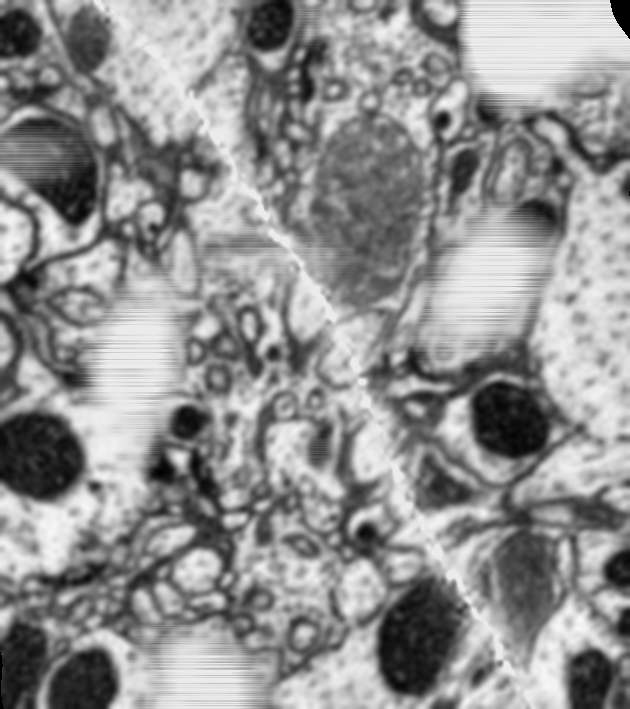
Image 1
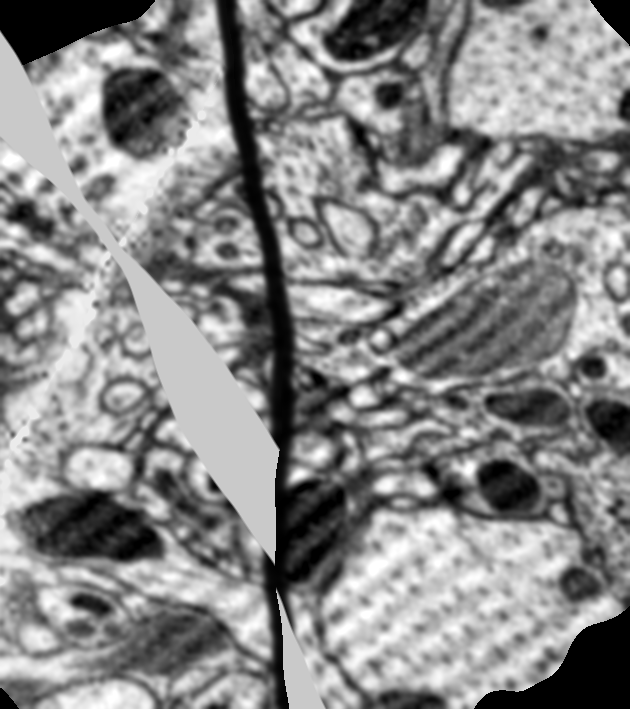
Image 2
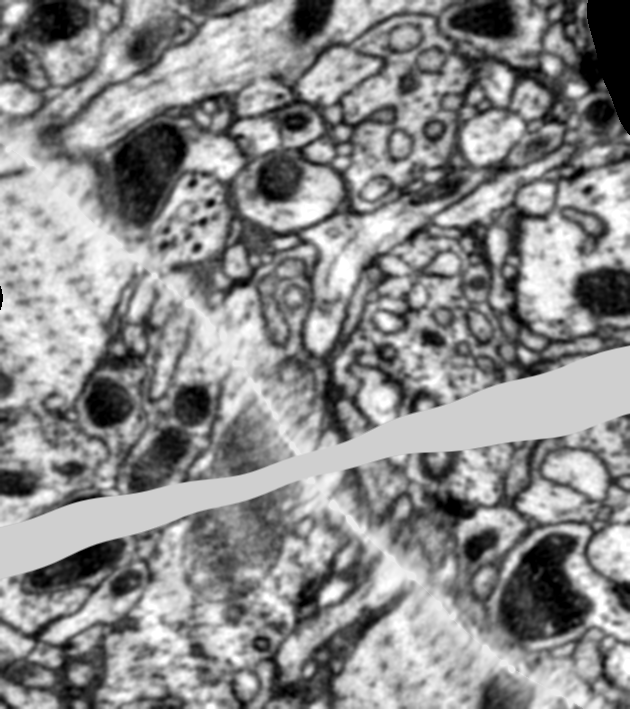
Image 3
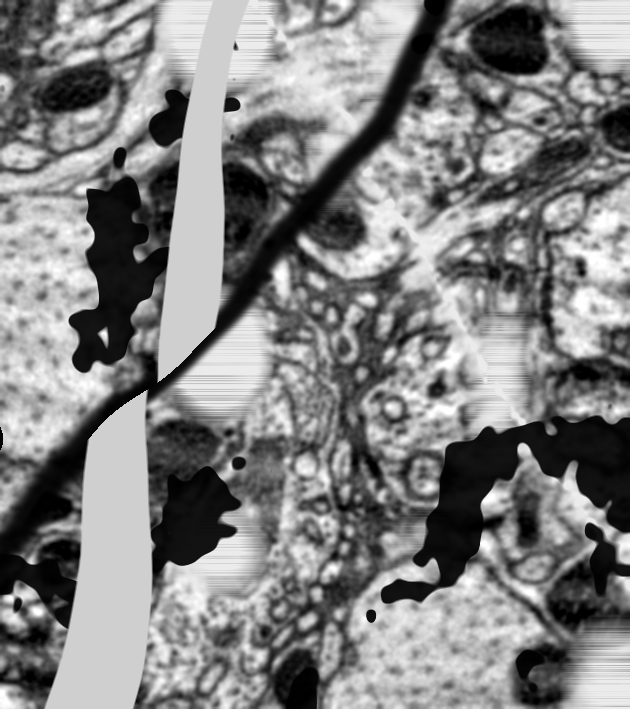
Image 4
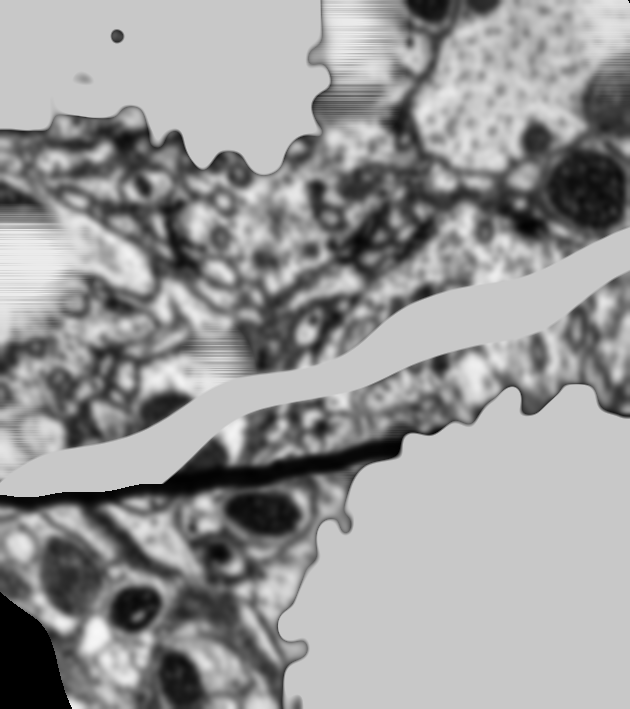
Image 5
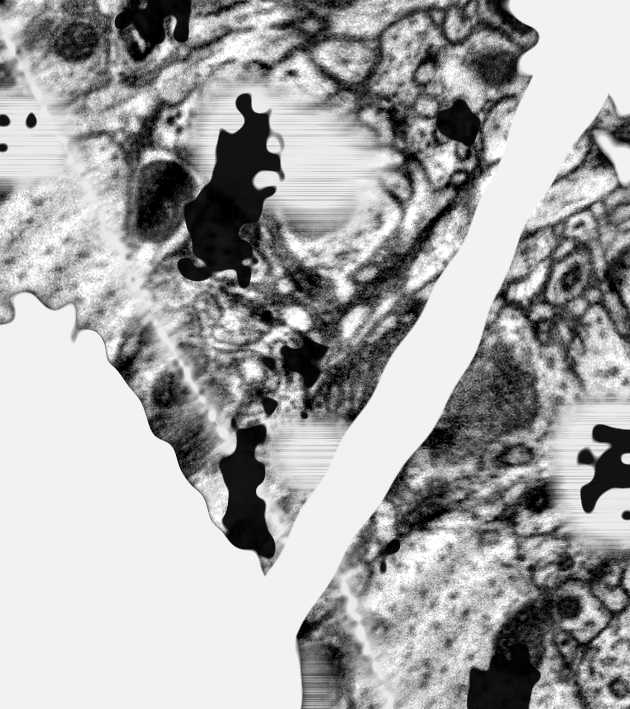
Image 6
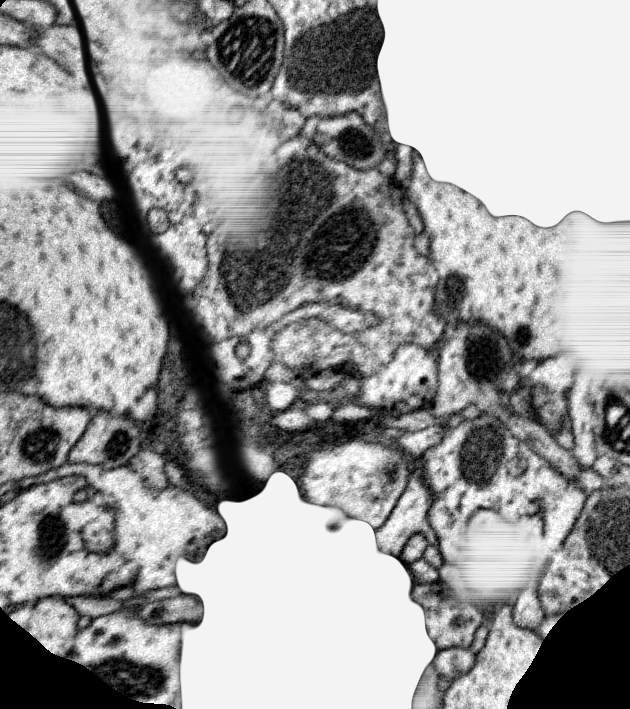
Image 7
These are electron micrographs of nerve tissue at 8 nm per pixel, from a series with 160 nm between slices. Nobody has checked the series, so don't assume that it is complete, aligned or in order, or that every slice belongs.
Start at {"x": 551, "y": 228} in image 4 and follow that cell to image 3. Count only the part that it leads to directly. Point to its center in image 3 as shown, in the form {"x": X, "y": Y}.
{"x": 537, "y": 199}

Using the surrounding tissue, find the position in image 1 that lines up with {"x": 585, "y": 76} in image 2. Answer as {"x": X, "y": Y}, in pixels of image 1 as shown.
{"x": 177, "y": 17}

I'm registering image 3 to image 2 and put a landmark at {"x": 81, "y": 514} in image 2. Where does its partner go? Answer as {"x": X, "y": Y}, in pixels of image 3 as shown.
{"x": 301, "y": 46}

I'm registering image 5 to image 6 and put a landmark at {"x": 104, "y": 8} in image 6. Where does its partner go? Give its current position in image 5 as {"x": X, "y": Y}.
{"x": 144, "y": 662}

